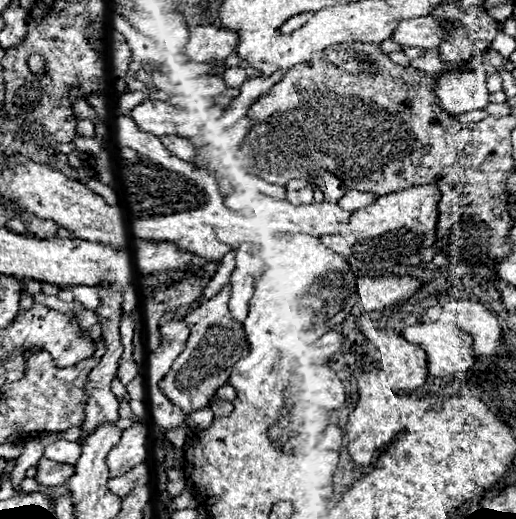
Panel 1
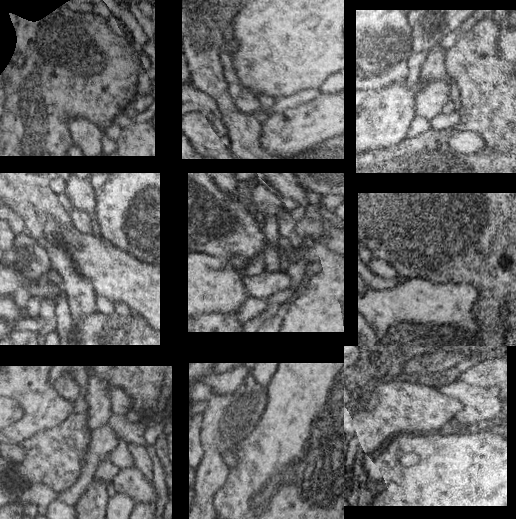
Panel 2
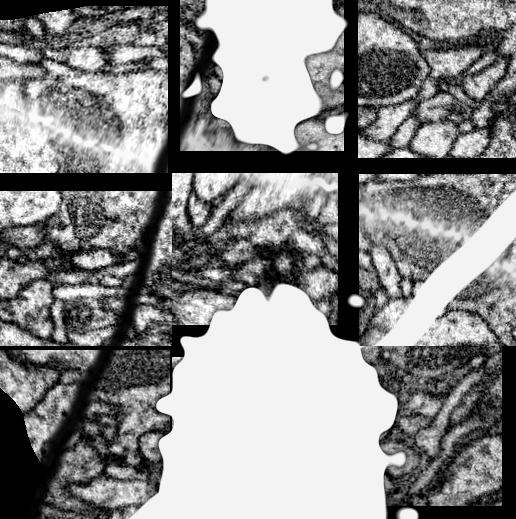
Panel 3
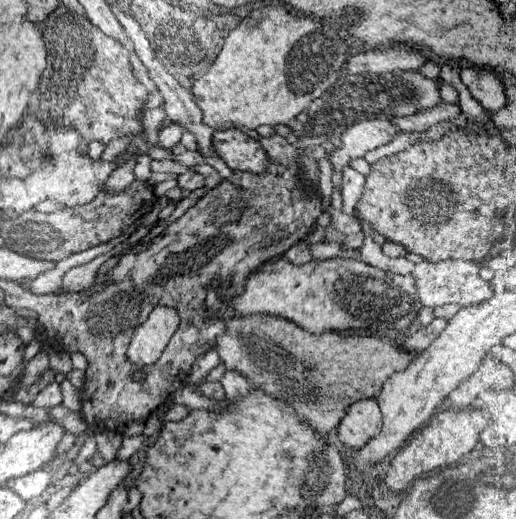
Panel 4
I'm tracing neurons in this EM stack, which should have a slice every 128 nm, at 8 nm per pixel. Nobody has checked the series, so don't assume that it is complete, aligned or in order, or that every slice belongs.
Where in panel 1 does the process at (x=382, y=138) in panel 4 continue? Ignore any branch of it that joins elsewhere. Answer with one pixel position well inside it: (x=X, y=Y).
(x=422, y=33)

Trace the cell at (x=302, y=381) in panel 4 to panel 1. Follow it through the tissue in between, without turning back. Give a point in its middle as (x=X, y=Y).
(x=45, y=191)

